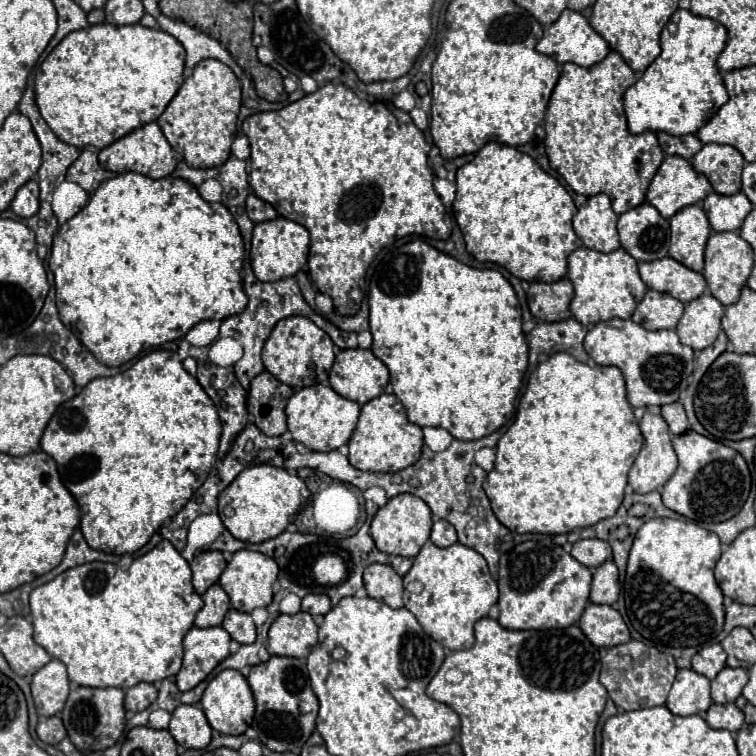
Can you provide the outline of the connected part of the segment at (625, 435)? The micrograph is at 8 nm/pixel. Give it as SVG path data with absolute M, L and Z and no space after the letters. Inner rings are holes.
M552 354L546 362L538 364L538 368L530 374L526 392L520 398L518 410L516 410L516 418L514 424L508 428L508 432L498 440L496 446L496 464L494 470L488 474L486 482L484 482L484 490L492 502L492 510L496 514L496 518L512 532L518 534L526 534L526 532L540 532L540 534L566 534L572 532L576 528L588 528L594 526L596 522L610 518L612 514L616 514L616 510L620 508L620 502L624 498L624 488L628 484L628 470L634 464L640 448L642 448L642 432L638 428L638 422L634 418L632 406L626 400L626 388L624 388L624 376L616 366L594 366L590 368L588 364L578 362L576 358L572 358L570 354Z

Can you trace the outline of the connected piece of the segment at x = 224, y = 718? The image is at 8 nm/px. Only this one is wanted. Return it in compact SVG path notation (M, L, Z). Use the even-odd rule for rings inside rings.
M222 670L206 686L200 706L210 722L210 726L220 734L244 734L254 718L254 696L246 678L238 670Z

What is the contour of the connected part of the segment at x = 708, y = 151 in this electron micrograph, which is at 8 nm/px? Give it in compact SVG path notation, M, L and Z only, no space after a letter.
M704 144L704 148L690 160L696 172L710 176L716 172L720 182L714 184L718 194L736 194L740 192L740 174L744 168L744 156L728 144Z

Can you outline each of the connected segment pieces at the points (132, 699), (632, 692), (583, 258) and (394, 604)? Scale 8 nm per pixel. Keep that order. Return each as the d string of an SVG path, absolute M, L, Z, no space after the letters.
M140 682L140 684L136 684L134 688L130 688L126 692L124 706L126 706L126 710L140 712L140 710L146 710L156 698L158 698L158 690L154 688L154 684Z
M630 640L626 644L608 648L602 658L600 682L608 690L608 696L622 710L640 710L652 708L666 702L670 686L676 678L676 662L670 654L656 650L654 646L646 646L644 642Z
M580 246L568 256L568 278L574 284L570 310L572 316L584 326L610 318L630 318L648 288L638 274L638 262L622 248L604 254Z
M370 564L364 570L364 586L368 596L388 604L390 608L402 608L403 579L392 570L390 564Z

